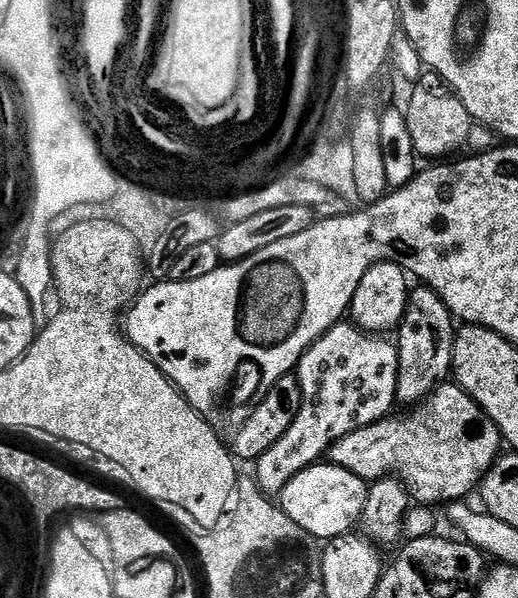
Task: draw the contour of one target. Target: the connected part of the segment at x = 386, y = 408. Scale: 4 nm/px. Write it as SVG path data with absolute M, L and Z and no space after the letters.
M342 322L335 325L327 334L323 334L303 354L297 364L295 375L301 387L301 409L291 422L291 430L267 450L255 462L255 479L258 488L266 494L279 494L303 470L318 463L328 453L329 447L339 438L359 430L363 426L371 426L385 419L394 411L397 404L397 375L399 374L399 358L397 345L392 339L376 332L364 332L352 322Z

